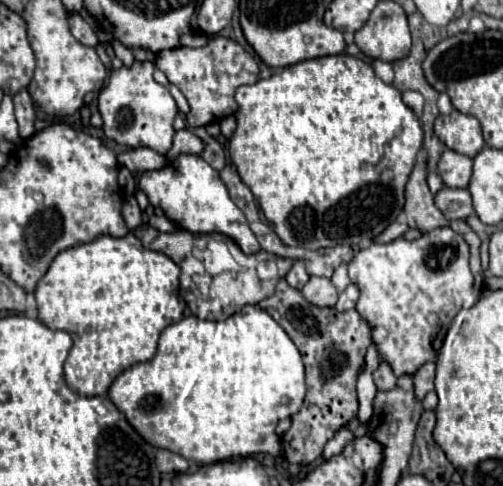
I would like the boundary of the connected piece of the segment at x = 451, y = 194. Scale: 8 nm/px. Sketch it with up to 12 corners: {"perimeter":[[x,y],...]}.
{"perimeter":[[443,187],[435,203],[447,219],[473,213],[467,189]]}

